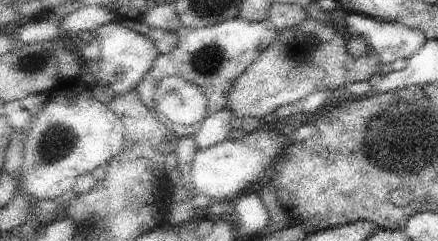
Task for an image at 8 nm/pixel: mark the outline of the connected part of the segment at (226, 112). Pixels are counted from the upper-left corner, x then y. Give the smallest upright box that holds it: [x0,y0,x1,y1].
[194,108,233,151]

